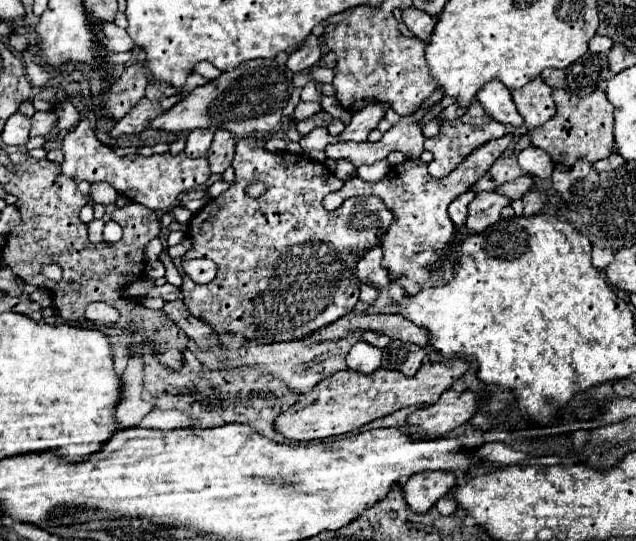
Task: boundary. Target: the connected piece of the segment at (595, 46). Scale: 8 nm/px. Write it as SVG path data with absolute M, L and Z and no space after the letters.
M595 35L591 41L589 41L589 51L591 53L605 53L609 51L613 45L613 41L609 37L601 37L601 35Z

